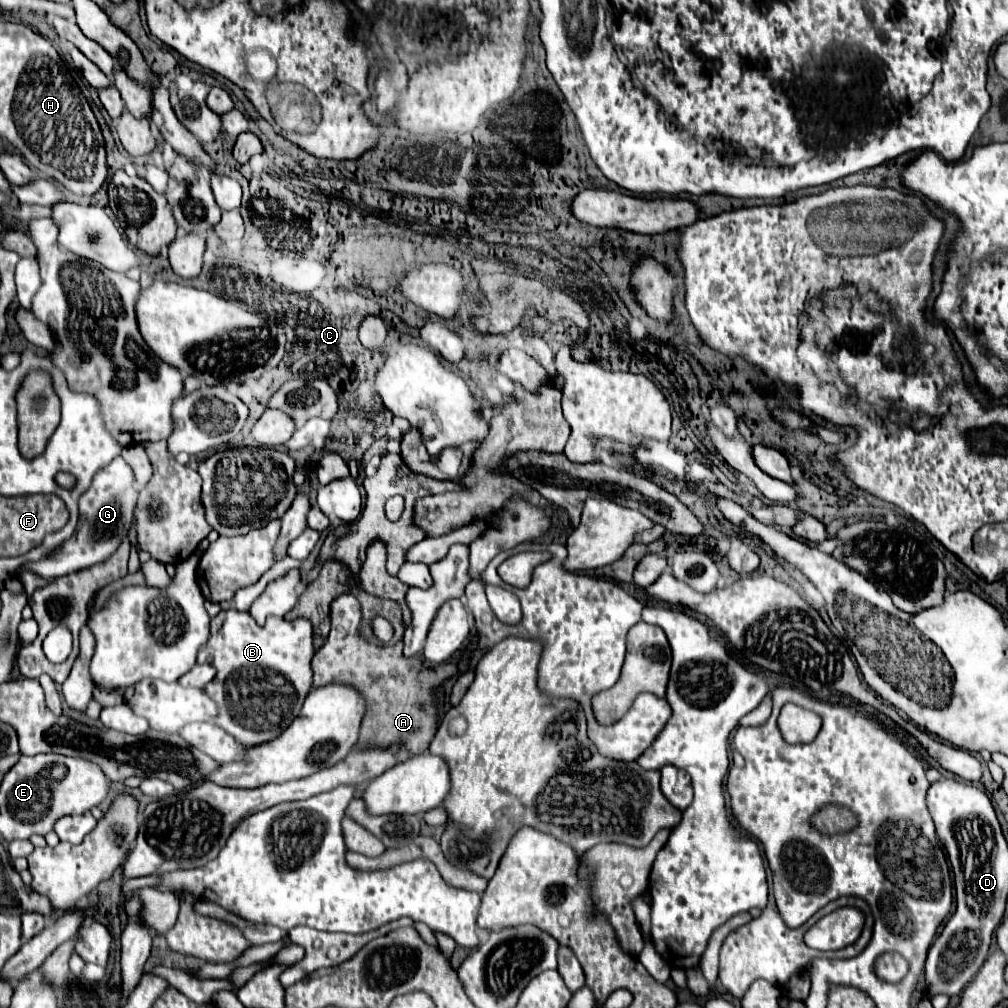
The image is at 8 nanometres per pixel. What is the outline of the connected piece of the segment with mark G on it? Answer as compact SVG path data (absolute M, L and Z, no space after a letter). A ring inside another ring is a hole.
M114 457L104 469L100 469L94 475L92 487L80 497L80 521L76 535L72 535L72 539L68 539L62 547L58 547L52 557L36 563L26 563L26 567L42 577L60 577L72 571L80 571L82 567L90 567L94 563L102 563L104 559L108 559L108 555L112 555L112 551L116 551L120 539L128 535L136 495L138 489L134 487L128 463L124 463L122 457Z

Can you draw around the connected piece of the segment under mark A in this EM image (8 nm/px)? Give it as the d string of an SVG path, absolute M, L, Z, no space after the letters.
M340 595L338 599L332 601L330 605L330 621L332 621L332 629L330 635L326 639L326 643L322 645L322 649L314 655L312 659L312 671L314 671L314 679L312 679L312 687L324 687L330 683L342 683L342 685L350 685L354 687L366 703L366 713L362 717L362 725L360 725L360 739L356 743L356 747L380 747L380 749L398 749L400 753L406 755L420 755L428 749L430 741L436 735L438 729L438 701L436 701L436 689L448 679L458 674L458 667L451 663L451 667L444 663L436 667L425 667L423 664L423 656L418 655L412 658L404 657L403 642L398 642L392 649L380 649L376 645L370 645L366 639L358 637L356 629L360 623L360 603L354 595Z

